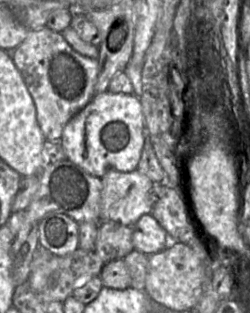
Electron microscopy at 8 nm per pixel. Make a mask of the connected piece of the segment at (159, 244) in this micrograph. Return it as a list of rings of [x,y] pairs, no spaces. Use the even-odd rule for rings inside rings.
[[[152,214],[142,215],[133,225],[134,250],[148,256],[156,254],[166,248],[167,235]]]

